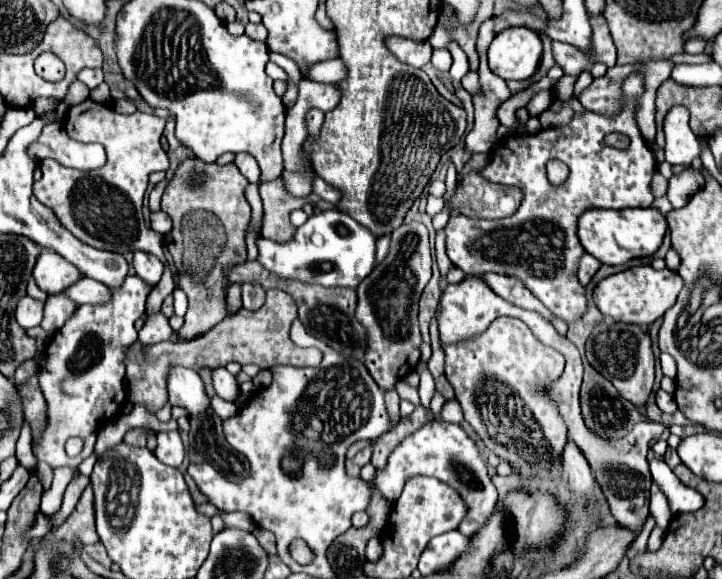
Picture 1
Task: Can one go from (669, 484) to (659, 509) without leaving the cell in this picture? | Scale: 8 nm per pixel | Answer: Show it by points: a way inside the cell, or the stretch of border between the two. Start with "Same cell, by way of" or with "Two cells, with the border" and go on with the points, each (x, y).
Two cells, with the border (654, 484), (656, 484), (656, 486), (660, 489), (660, 492), (663, 493), (663, 495), (667, 498), (668, 508), (671, 510), (672, 516)

